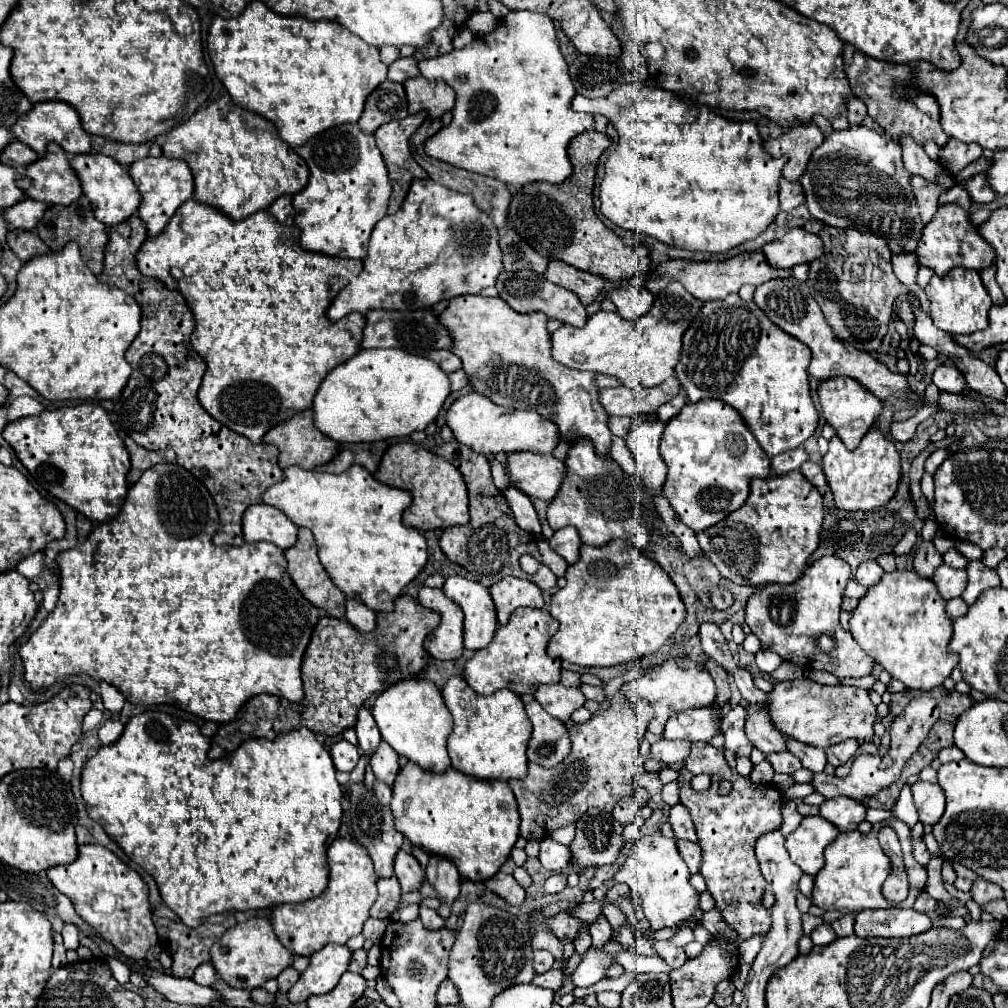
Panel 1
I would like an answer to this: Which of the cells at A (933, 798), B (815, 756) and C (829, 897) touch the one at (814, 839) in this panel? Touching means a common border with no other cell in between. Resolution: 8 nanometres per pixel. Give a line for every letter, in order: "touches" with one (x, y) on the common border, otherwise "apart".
A: apart
B: apart
C: touches (823, 854)

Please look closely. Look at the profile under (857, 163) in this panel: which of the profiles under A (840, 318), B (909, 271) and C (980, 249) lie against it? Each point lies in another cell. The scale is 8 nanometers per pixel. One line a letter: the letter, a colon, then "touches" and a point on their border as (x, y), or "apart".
A: touches (863, 231)
B: touches (904, 251)
C: touches (918, 237)

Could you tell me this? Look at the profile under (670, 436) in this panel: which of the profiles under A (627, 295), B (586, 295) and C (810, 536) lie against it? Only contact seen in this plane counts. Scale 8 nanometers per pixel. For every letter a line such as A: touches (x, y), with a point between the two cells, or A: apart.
A: apart
B: apart
C: touches (738, 507)

